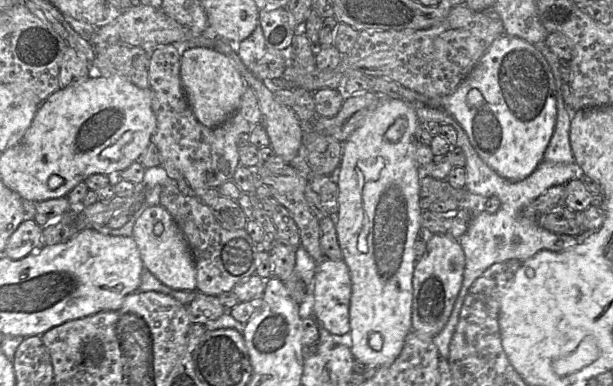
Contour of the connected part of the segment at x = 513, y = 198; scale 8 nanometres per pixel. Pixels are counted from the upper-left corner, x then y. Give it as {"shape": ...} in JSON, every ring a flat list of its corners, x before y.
{"shape":[[416,106,416,114,420,122,436,121,439,124,451,125,456,129,458,135,457,146,462,149,466,157,466,189,470,194,486,198,496,196,501,202,500,208,495,213,491,214,486,211,473,213,468,230,459,239,465,254,462,286,447,323,433,338,439,357,447,359,450,354,450,343,459,322,461,308,468,290,476,279,490,266,509,259,517,259,520,262,524,262,542,250,562,252,581,243,591,233,580,234,578,236,554,233,543,228,538,223,539,215,531,216,524,214,524,210,547,189,557,185,565,185,570,180,579,178,580,174,583,174,575,162,559,164,543,160,528,177,521,180,508,180,500,176,479,157,471,145,467,134,451,114,440,108,429,106]]}

